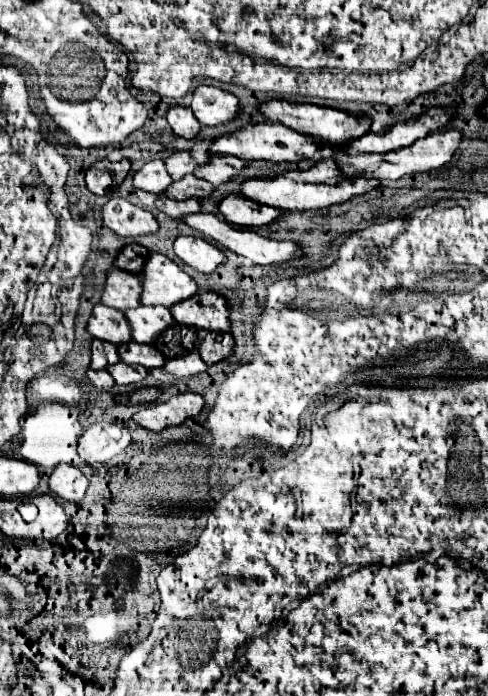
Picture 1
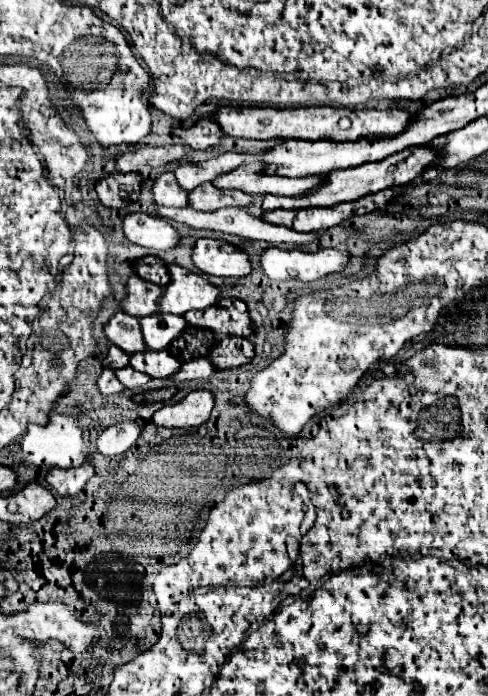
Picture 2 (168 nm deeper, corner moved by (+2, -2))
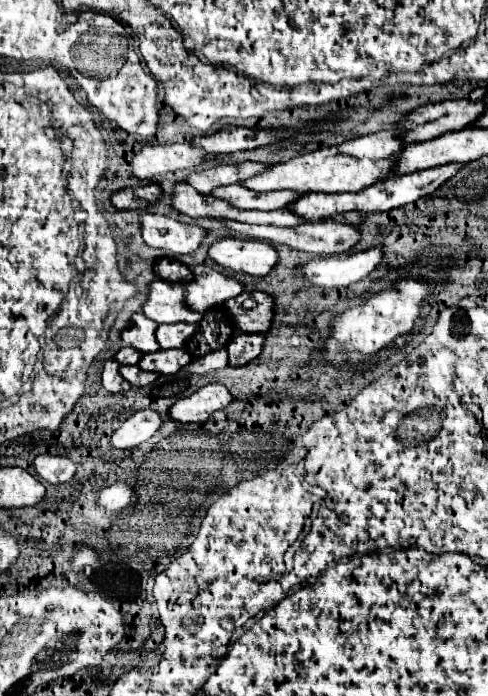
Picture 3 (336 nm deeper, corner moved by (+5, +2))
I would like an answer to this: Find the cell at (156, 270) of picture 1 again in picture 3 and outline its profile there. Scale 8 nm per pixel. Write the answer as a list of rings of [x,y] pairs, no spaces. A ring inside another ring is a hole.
[[[194,266],[194,280],[186,284],[186,304],[188,308],[204,314],[208,308],[222,306],[226,300],[242,294],[244,282],[226,276],[210,266]]]

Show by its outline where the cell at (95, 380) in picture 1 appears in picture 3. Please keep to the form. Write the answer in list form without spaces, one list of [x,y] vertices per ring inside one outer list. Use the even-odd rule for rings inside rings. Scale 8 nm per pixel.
[[[106,360],[106,364],[104,364],[102,386],[108,392],[128,392],[130,390],[130,384],[120,376],[118,368],[120,368],[120,364],[116,360]]]

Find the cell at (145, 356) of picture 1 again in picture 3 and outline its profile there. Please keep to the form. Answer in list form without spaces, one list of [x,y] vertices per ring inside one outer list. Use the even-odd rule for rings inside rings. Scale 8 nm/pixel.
[[[158,350],[154,354],[144,354],[140,368],[160,374],[176,374],[180,368],[192,362],[192,356],[186,350]]]

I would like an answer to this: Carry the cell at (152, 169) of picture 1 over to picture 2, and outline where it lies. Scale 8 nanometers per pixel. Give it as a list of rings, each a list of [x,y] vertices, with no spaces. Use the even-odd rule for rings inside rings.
[[[163,172],[155,178],[151,188],[153,200],[159,206],[187,206],[187,194],[179,188],[173,172]]]

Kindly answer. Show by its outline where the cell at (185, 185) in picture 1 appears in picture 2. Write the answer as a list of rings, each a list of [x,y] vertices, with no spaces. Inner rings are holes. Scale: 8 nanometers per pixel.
[[[211,182],[201,184],[199,188],[193,188],[191,192],[187,192],[187,200],[189,200],[189,208],[209,210],[209,212],[217,208],[225,208],[225,206],[245,206],[253,202],[251,194],[221,190],[221,188],[215,188]]]

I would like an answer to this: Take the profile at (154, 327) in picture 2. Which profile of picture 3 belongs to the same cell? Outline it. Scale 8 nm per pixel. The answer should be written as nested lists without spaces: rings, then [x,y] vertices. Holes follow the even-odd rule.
[[[160,324],[156,330],[156,338],[162,348],[184,348],[184,344],[196,332],[196,324]]]

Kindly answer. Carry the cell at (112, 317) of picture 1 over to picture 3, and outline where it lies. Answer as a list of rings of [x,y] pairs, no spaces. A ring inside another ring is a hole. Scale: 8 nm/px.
[[[142,312],[134,314],[128,328],[122,332],[122,342],[126,346],[132,346],[144,354],[160,350],[160,344],[156,342],[156,328],[158,324],[150,318],[146,318]]]

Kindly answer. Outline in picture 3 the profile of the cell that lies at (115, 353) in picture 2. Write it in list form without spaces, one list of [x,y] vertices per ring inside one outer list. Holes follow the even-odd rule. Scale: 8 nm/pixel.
[[[120,348],[118,354],[114,356],[114,360],[120,364],[138,364],[140,358],[142,358],[142,352],[136,348]]]

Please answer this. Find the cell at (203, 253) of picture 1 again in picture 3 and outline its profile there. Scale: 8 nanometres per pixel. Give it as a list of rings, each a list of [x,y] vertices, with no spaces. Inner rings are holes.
[[[222,238],[210,248],[210,260],[220,264],[224,270],[266,276],[280,262],[280,256],[276,248],[266,242]]]

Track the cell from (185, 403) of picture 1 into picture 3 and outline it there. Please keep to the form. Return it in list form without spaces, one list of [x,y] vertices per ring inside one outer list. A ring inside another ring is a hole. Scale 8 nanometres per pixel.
[[[208,384],[194,392],[188,398],[178,400],[172,408],[170,414],[178,422],[196,422],[202,424],[206,422],[214,412],[224,410],[234,402],[230,390],[224,384]]]

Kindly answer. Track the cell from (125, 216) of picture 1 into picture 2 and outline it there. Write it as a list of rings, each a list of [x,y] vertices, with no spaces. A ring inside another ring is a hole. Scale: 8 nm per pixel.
[[[133,212],[123,216],[123,232],[125,238],[133,244],[155,248],[155,250],[167,250],[177,246],[179,234],[167,224],[165,220],[143,214],[143,212]]]

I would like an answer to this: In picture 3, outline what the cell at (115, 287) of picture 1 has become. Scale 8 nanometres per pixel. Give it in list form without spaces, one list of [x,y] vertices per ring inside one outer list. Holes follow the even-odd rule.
[[[156,280],[150,286],[150,298],[142,306],[142,312],[158,324],[190,322],[196,324],[202,320],[200,312],[192,312],[184,300],[184,284]]]

